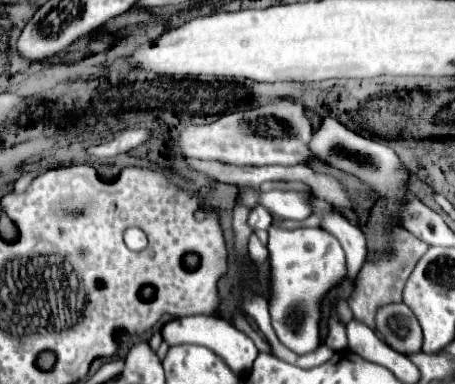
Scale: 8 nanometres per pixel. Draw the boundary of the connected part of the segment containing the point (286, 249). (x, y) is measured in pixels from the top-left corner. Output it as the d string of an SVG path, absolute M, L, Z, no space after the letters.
M271 225L269 227L269 261L271 261L271 323L279 337L279 341L289 347L291 351L309 353L319 345L319 301L325 293L335 287L341 279L345 279L345 255L337 237L321 227L295 227L295 229L281 229Z

